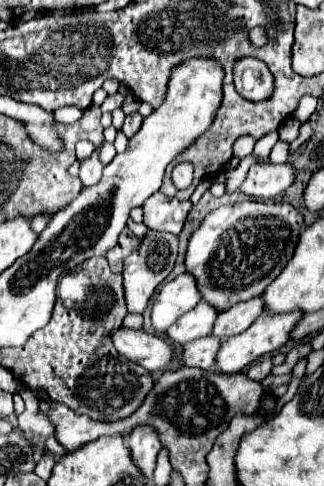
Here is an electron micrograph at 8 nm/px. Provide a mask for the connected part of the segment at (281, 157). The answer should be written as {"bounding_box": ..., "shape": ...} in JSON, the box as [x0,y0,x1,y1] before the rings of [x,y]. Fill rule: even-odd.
{"bounding_box":[269,141,291,164],"shape":[[[279,141],[279,143],[276,143],[275,147],[273,147],[273,151],[271,151],[269,158],[274,164],[282,164],[287,162],[289,155],[291,155],[289,145],[287,145],[285,141]]]}

